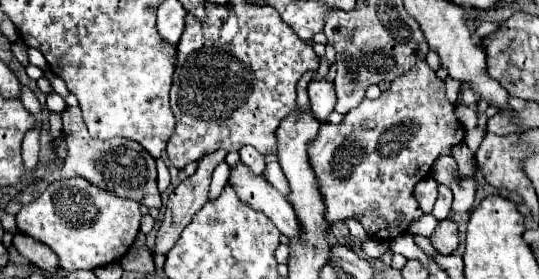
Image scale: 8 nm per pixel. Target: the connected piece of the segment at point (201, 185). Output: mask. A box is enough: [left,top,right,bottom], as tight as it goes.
[152,150,226,254]

